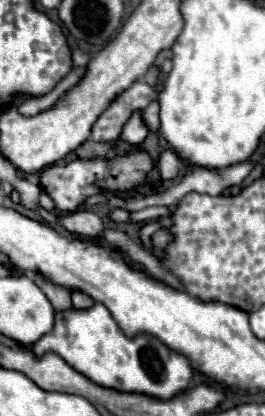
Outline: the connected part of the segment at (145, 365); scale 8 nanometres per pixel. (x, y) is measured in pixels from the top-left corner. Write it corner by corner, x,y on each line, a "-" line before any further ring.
95,304
89,310
57,312
53,330
35,342
31,352
37,356
55,352
67,364
73,364
77,372
85,374
89,380
101,384
103,388
147,394
159,400
171,400
179,396
189,388
189,382
193,380
193,368
185,356
173,352
149,334
127,338
103,304

